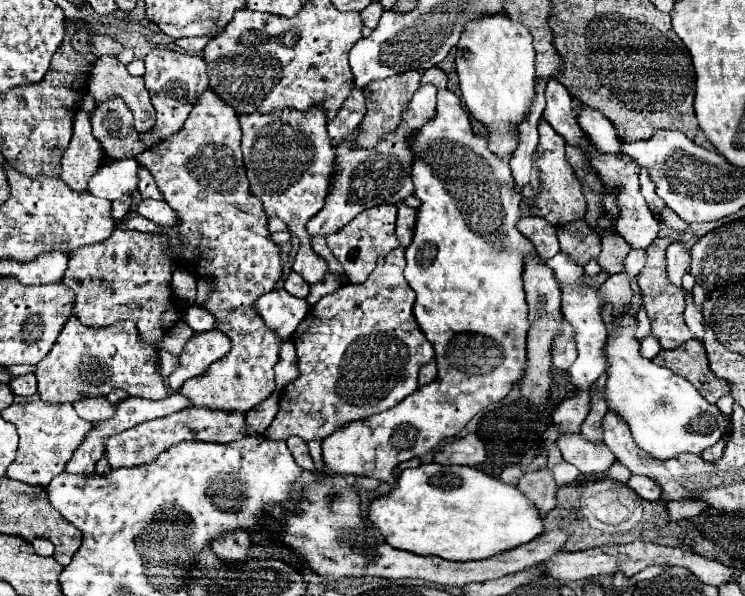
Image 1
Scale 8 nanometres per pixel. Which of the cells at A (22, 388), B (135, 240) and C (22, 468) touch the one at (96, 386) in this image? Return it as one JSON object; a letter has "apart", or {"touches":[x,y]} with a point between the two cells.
{"A":{"touches":[36,381]},"B":{"touches":[116,322]},"C":{"touches":[56,402]}}

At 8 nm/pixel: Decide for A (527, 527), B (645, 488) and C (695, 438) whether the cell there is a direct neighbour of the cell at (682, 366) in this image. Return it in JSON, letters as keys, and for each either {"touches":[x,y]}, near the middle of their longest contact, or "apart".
{"A":"apart","B":"apart","C":{"touches":[686,379]}}

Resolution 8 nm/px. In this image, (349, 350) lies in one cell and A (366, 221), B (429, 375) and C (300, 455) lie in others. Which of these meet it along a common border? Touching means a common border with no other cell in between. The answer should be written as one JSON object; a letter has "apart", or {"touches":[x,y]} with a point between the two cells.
{"A":{"touches":[365,279]},"B":{"touches":[418,372]},"C":{"touches":[297,438]}}

